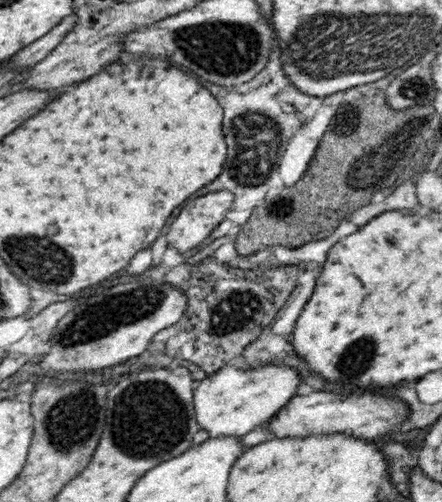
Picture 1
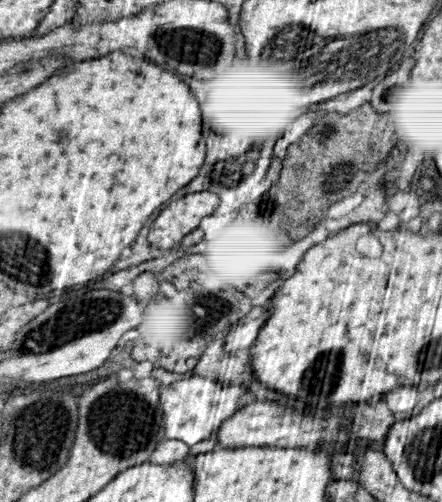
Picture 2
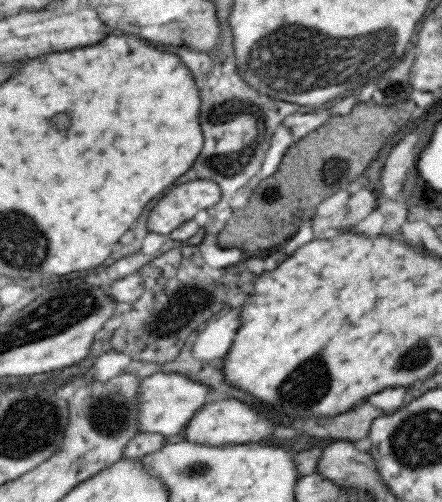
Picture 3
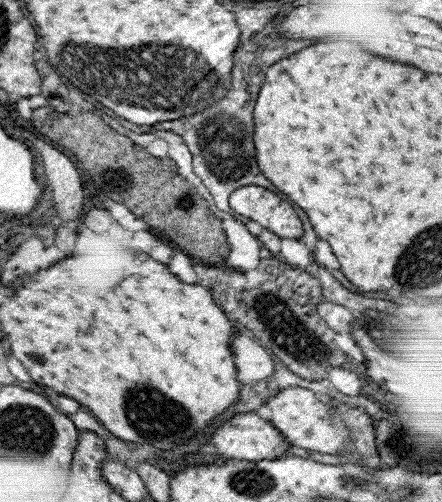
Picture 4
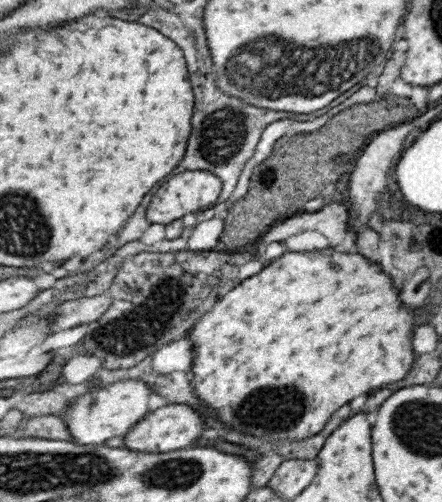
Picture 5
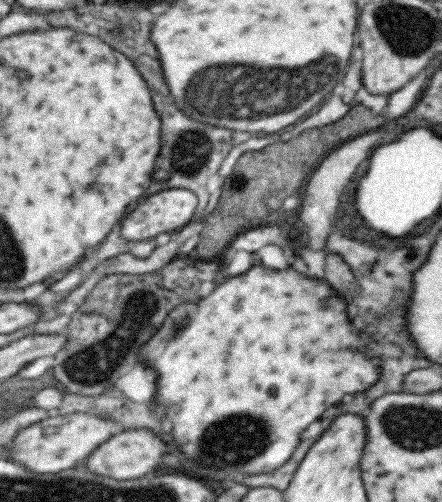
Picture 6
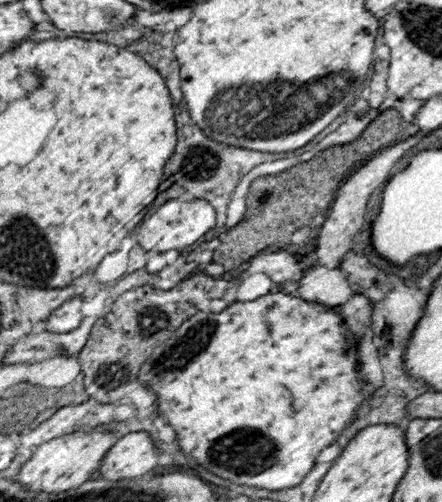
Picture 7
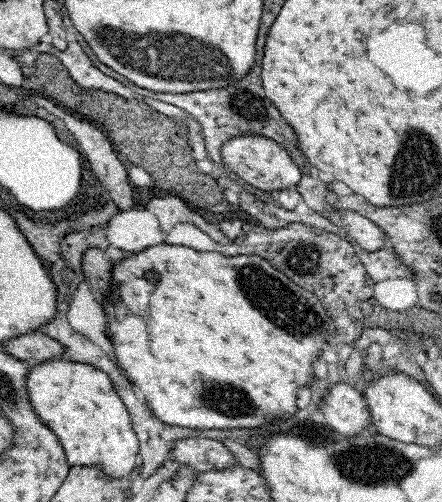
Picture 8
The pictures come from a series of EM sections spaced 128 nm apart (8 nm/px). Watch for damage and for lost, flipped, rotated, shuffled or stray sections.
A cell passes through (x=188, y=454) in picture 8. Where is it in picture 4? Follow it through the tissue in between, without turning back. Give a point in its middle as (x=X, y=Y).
(x=128, y=484)

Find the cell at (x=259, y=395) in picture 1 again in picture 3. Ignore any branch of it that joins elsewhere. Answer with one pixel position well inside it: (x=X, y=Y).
(x=166, y=401)

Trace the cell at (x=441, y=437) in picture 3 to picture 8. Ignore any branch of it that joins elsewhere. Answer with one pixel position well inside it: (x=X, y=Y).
(x=14, y=497)

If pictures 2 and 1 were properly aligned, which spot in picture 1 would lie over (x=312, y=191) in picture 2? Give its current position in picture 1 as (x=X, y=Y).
(x=331, y=185)

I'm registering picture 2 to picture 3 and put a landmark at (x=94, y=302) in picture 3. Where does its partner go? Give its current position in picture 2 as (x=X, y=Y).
(x=97, y=313)

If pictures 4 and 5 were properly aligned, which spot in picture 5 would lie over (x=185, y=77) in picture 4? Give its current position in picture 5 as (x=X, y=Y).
(x=268, y=63)

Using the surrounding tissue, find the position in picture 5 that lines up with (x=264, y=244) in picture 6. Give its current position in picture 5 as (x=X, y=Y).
(x=295, y=232)

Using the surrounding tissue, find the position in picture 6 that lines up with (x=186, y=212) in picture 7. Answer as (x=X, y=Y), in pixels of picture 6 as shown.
(x=171, y=198)

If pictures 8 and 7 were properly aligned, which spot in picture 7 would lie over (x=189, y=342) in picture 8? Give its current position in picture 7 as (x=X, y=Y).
(x=257, y=400)

